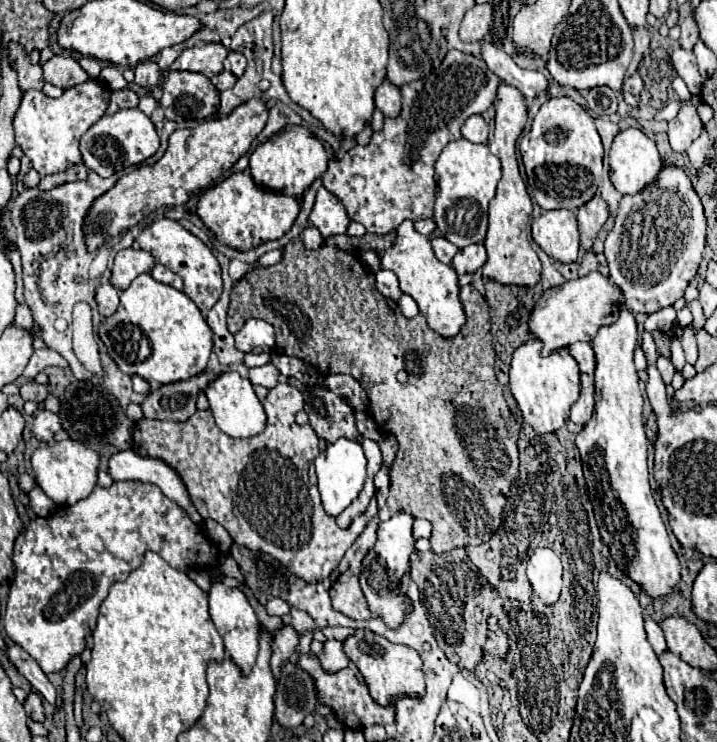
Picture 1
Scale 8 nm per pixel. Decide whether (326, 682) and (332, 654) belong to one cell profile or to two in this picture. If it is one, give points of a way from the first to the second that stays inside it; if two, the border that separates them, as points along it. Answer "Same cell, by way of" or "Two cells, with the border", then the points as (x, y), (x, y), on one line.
Two cells, with the border (317, 657), (321, 668), (329, 674), (340, 672), (343, 668), (351, 666)

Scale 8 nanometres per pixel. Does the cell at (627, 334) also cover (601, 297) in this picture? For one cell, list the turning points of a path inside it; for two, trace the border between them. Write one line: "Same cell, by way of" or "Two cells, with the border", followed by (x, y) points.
Two cells, with the border (614, 314), (615, 308), (618, 305), (623, 304)

